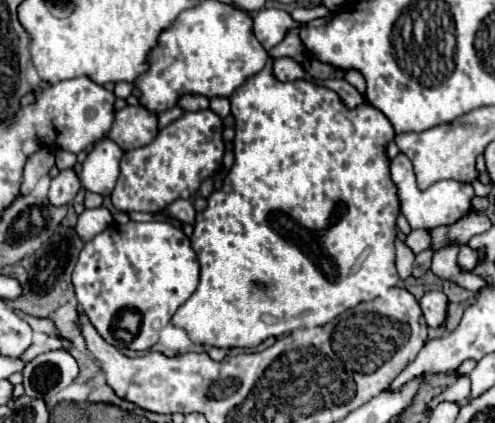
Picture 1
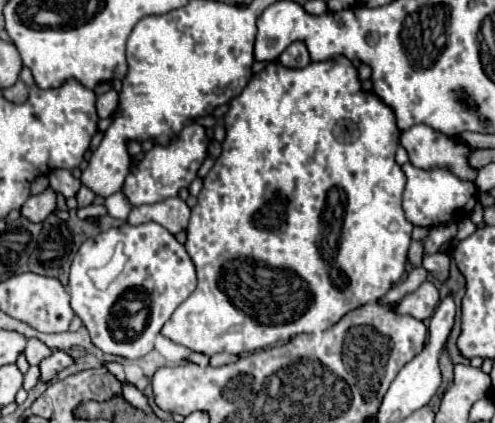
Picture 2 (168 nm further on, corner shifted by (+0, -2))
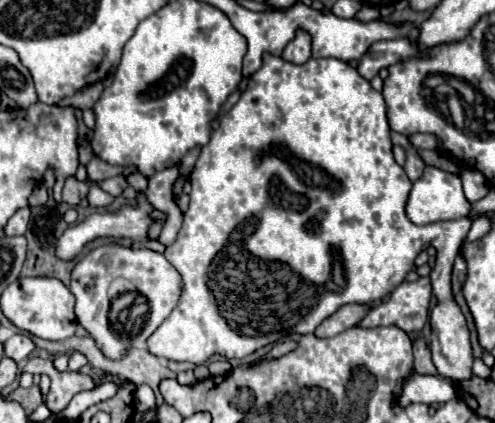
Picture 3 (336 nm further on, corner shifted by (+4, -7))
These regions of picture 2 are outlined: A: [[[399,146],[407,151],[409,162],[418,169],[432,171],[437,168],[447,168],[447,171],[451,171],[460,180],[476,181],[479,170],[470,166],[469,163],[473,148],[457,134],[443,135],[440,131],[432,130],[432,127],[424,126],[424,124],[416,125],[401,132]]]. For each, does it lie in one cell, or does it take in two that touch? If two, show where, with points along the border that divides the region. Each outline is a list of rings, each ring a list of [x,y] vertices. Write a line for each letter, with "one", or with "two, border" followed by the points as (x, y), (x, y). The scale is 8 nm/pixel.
A: one

